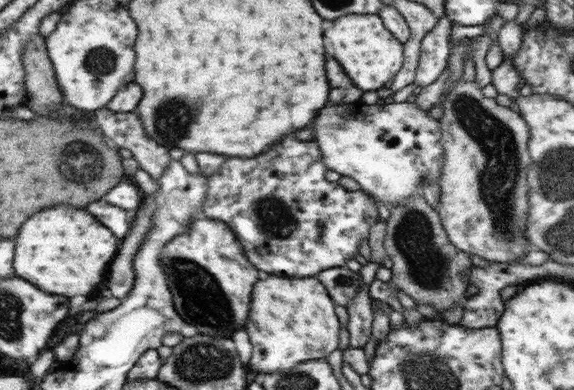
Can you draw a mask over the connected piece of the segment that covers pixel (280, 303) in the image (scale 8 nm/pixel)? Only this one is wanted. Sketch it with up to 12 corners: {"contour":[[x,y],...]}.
{"contour":[[269,276],[247,322],[249,366],[287,372],[337,348],[316,278]]}

